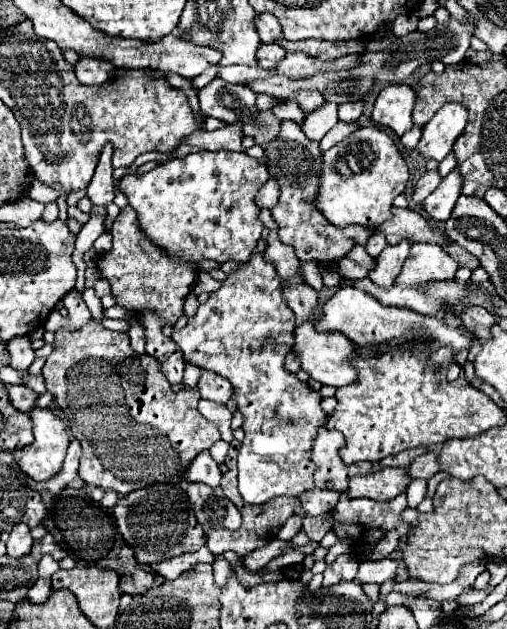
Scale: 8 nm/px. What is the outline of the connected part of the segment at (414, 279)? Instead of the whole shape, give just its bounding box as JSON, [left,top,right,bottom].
[395,242,459,284]

